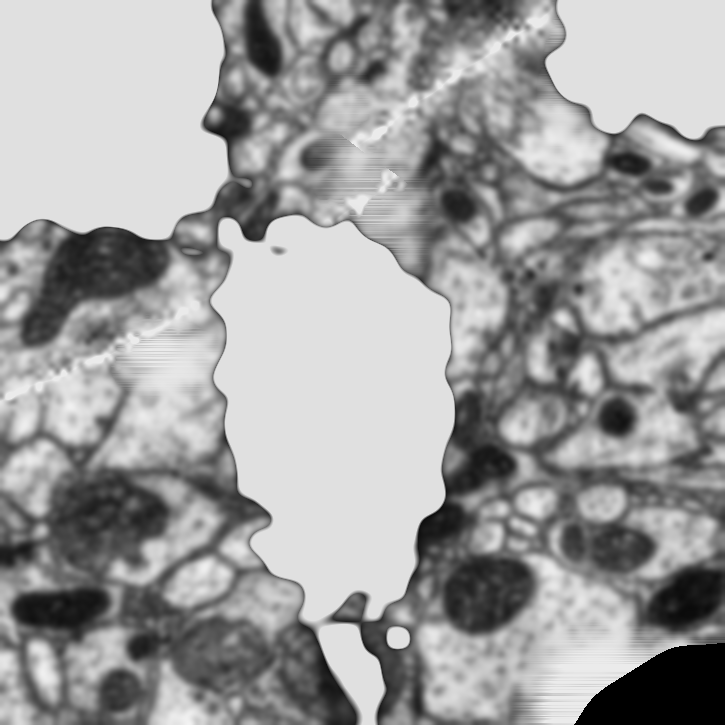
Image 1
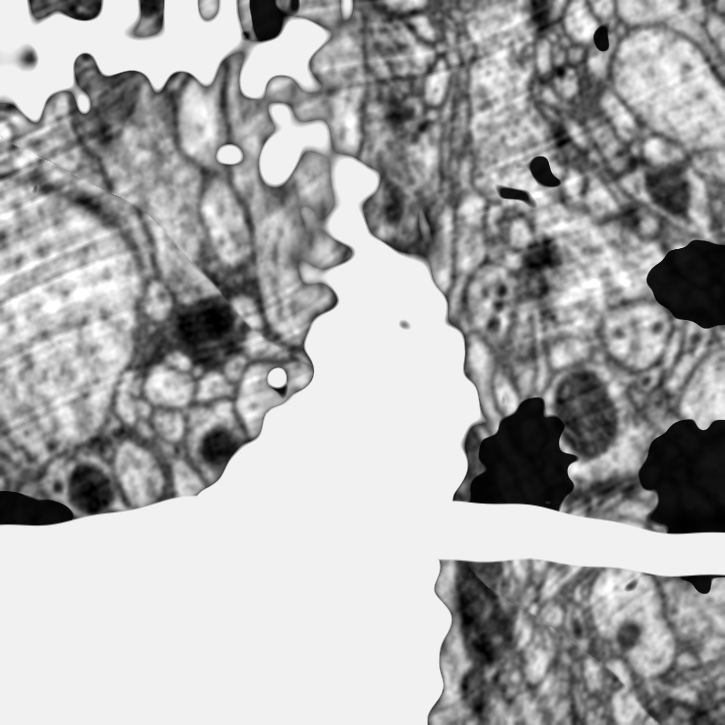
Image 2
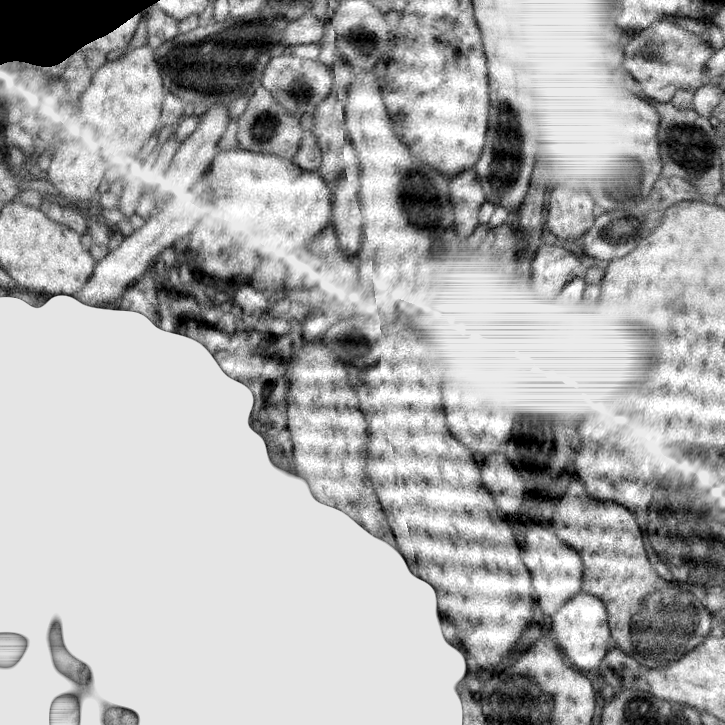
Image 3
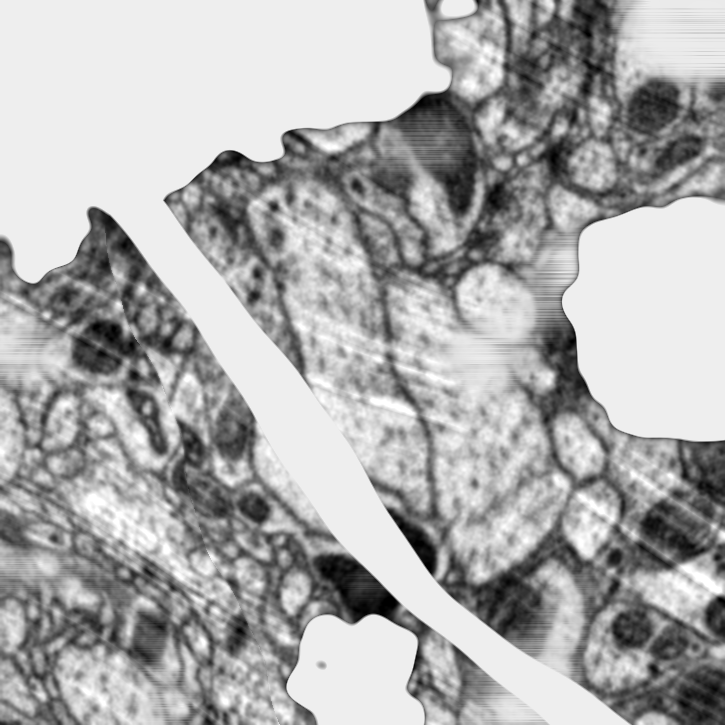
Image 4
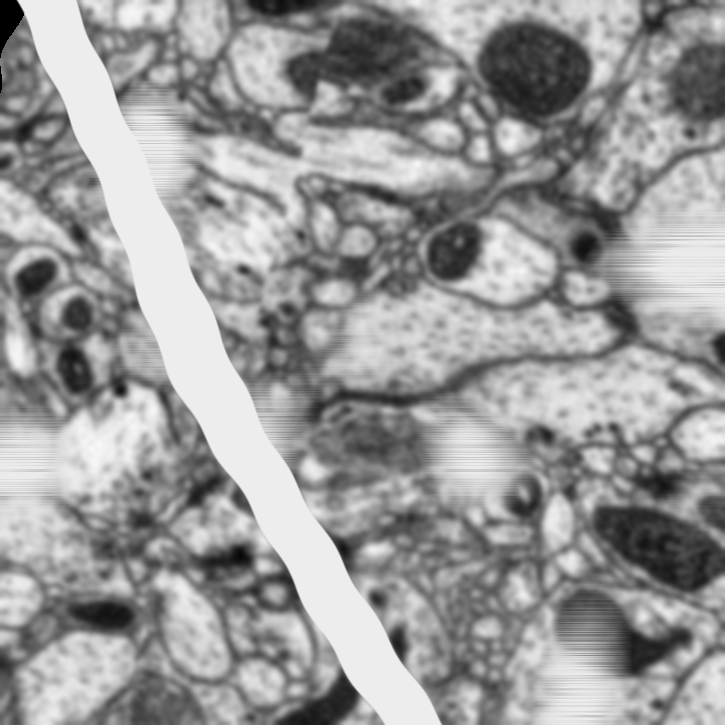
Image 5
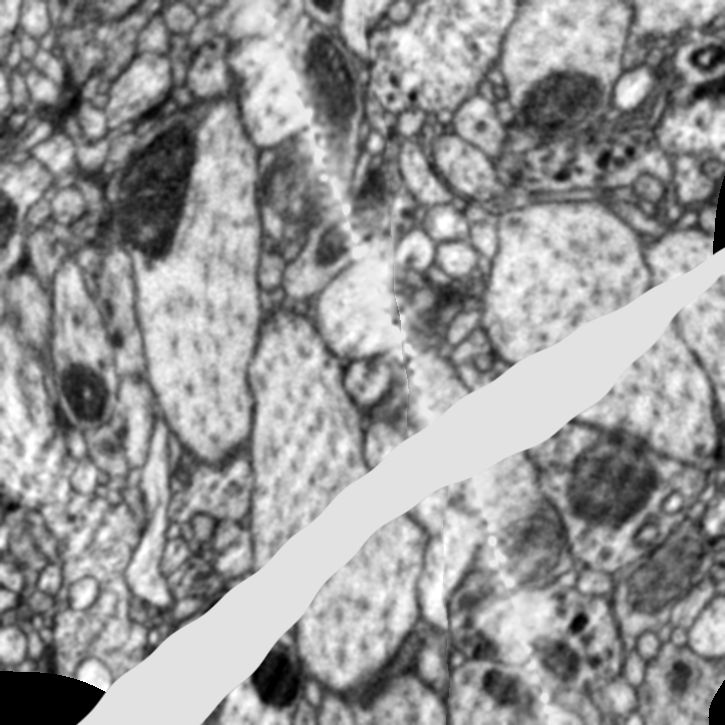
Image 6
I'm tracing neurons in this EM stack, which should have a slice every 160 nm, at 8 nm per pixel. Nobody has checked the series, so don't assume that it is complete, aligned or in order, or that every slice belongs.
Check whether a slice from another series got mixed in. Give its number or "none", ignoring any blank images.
none

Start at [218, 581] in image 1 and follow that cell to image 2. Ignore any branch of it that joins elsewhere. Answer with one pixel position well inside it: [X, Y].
[199, 128]

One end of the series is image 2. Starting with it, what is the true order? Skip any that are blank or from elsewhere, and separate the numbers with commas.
2, 6, 4, 3, 1, 5

